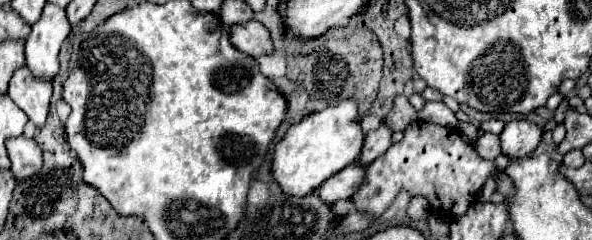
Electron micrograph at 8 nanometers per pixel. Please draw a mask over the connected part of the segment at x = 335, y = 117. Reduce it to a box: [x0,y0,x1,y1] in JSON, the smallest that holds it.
[273,98,363,196]

